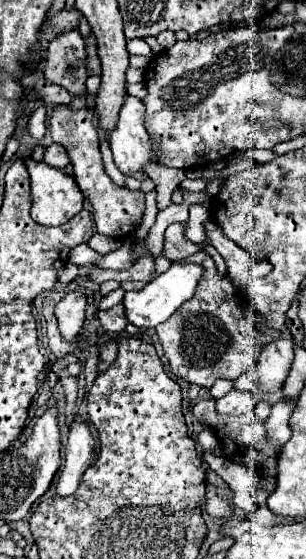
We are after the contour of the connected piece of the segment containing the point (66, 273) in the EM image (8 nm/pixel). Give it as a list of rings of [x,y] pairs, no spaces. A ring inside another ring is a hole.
[[[67,263],[67,265],[59,271],[59,275],[57,275],[57,277],[59,277],[59,281],[61,281],[61,283],[65,283],[65,285],[67,285],[67,283],[71,283],[71,281],[77,277],[77,271],[79,271],[79,267],[77,267],[75,263]]]

